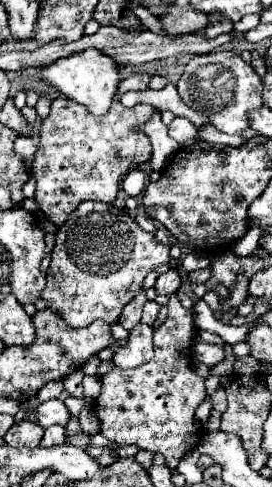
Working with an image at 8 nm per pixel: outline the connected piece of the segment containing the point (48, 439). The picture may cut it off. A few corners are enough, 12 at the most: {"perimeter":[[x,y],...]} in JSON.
{"perimeter":[[60,425],[46,429],[40,445],[54,447],[66,441],[66,429]]}

